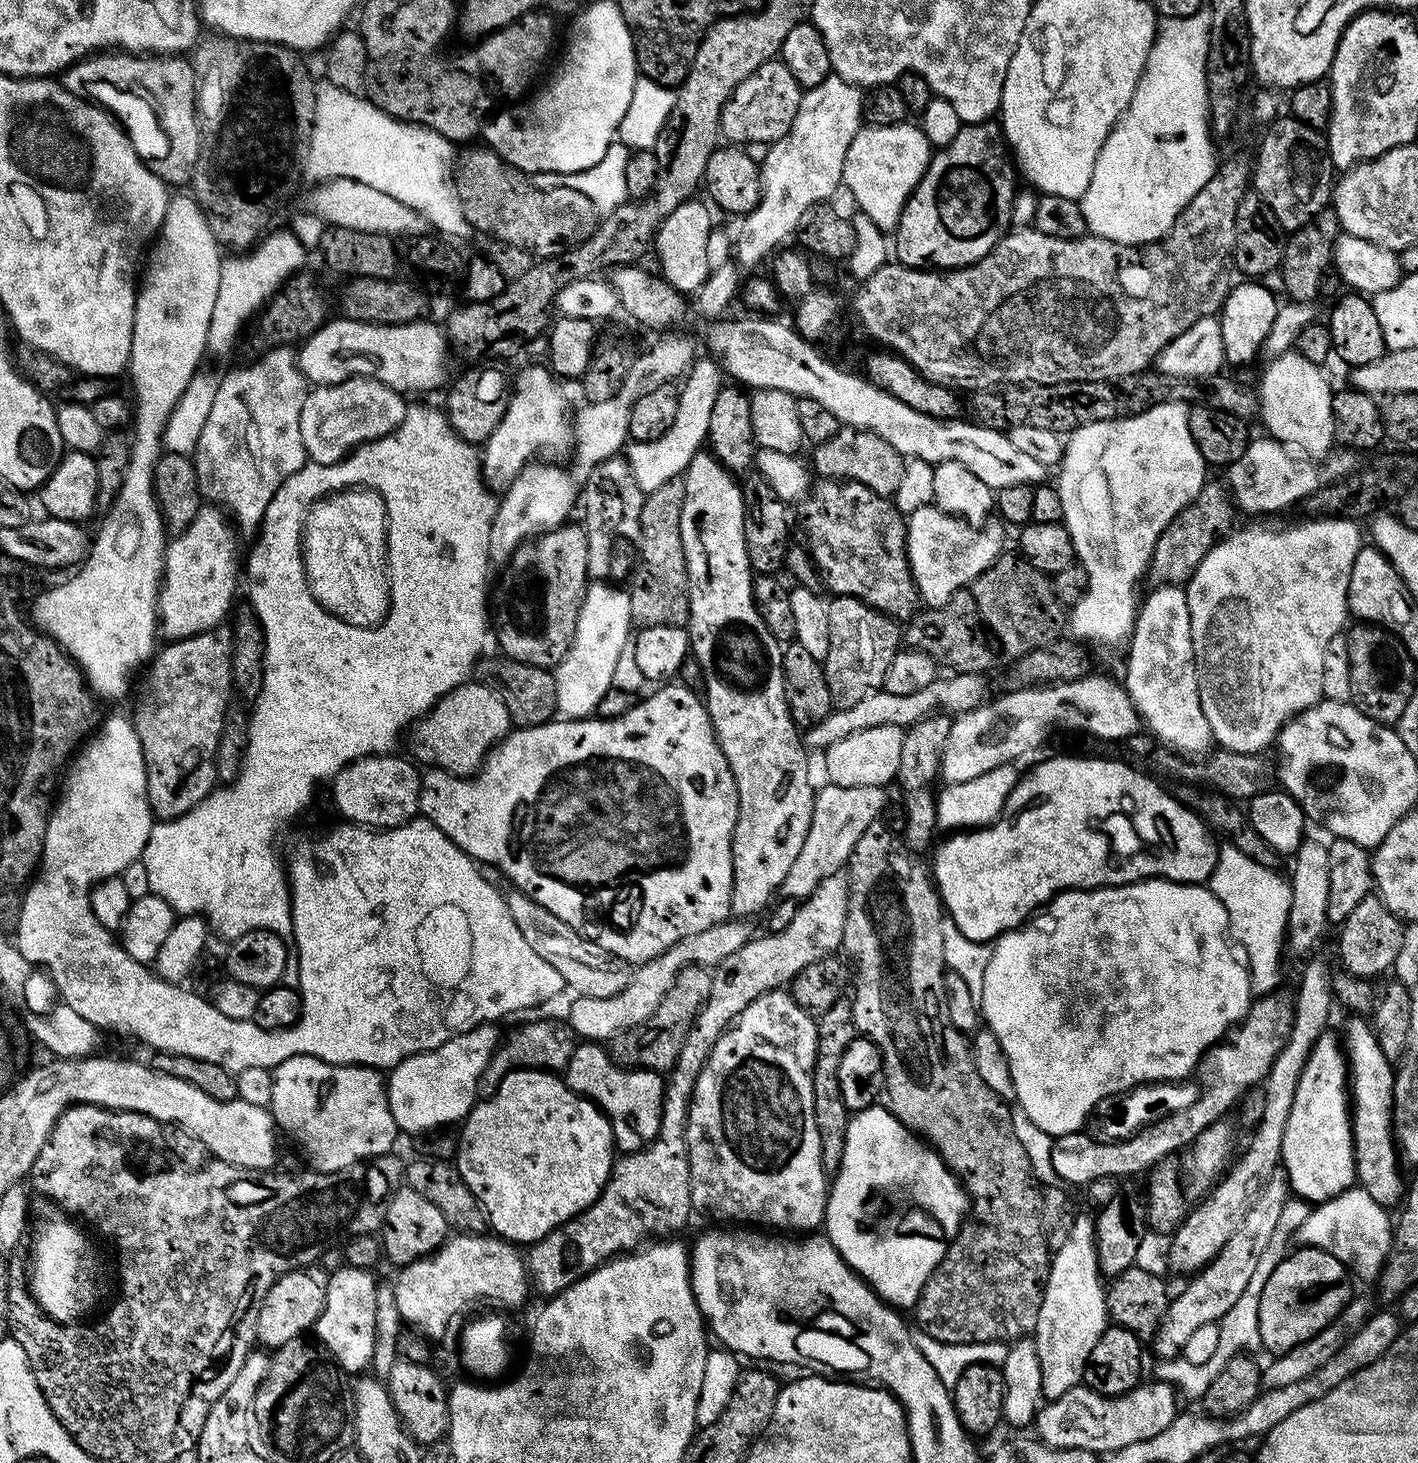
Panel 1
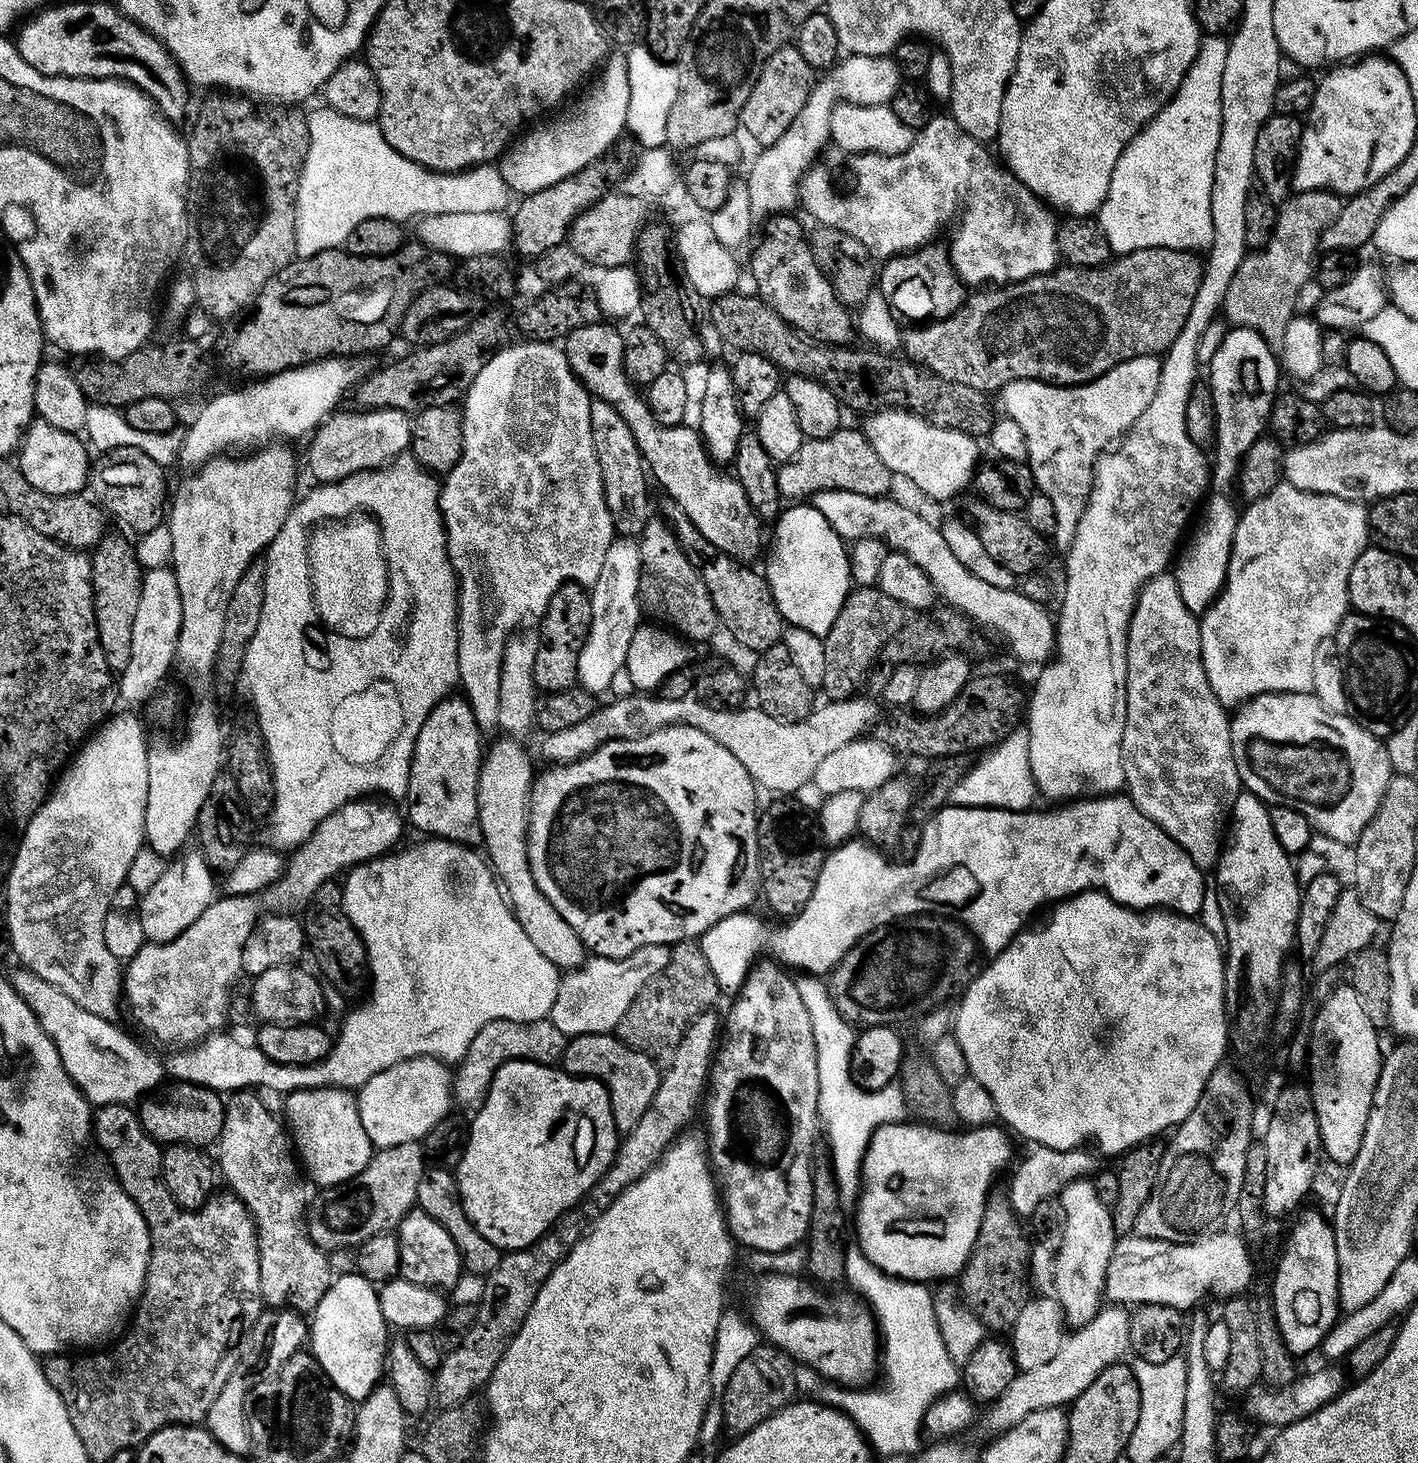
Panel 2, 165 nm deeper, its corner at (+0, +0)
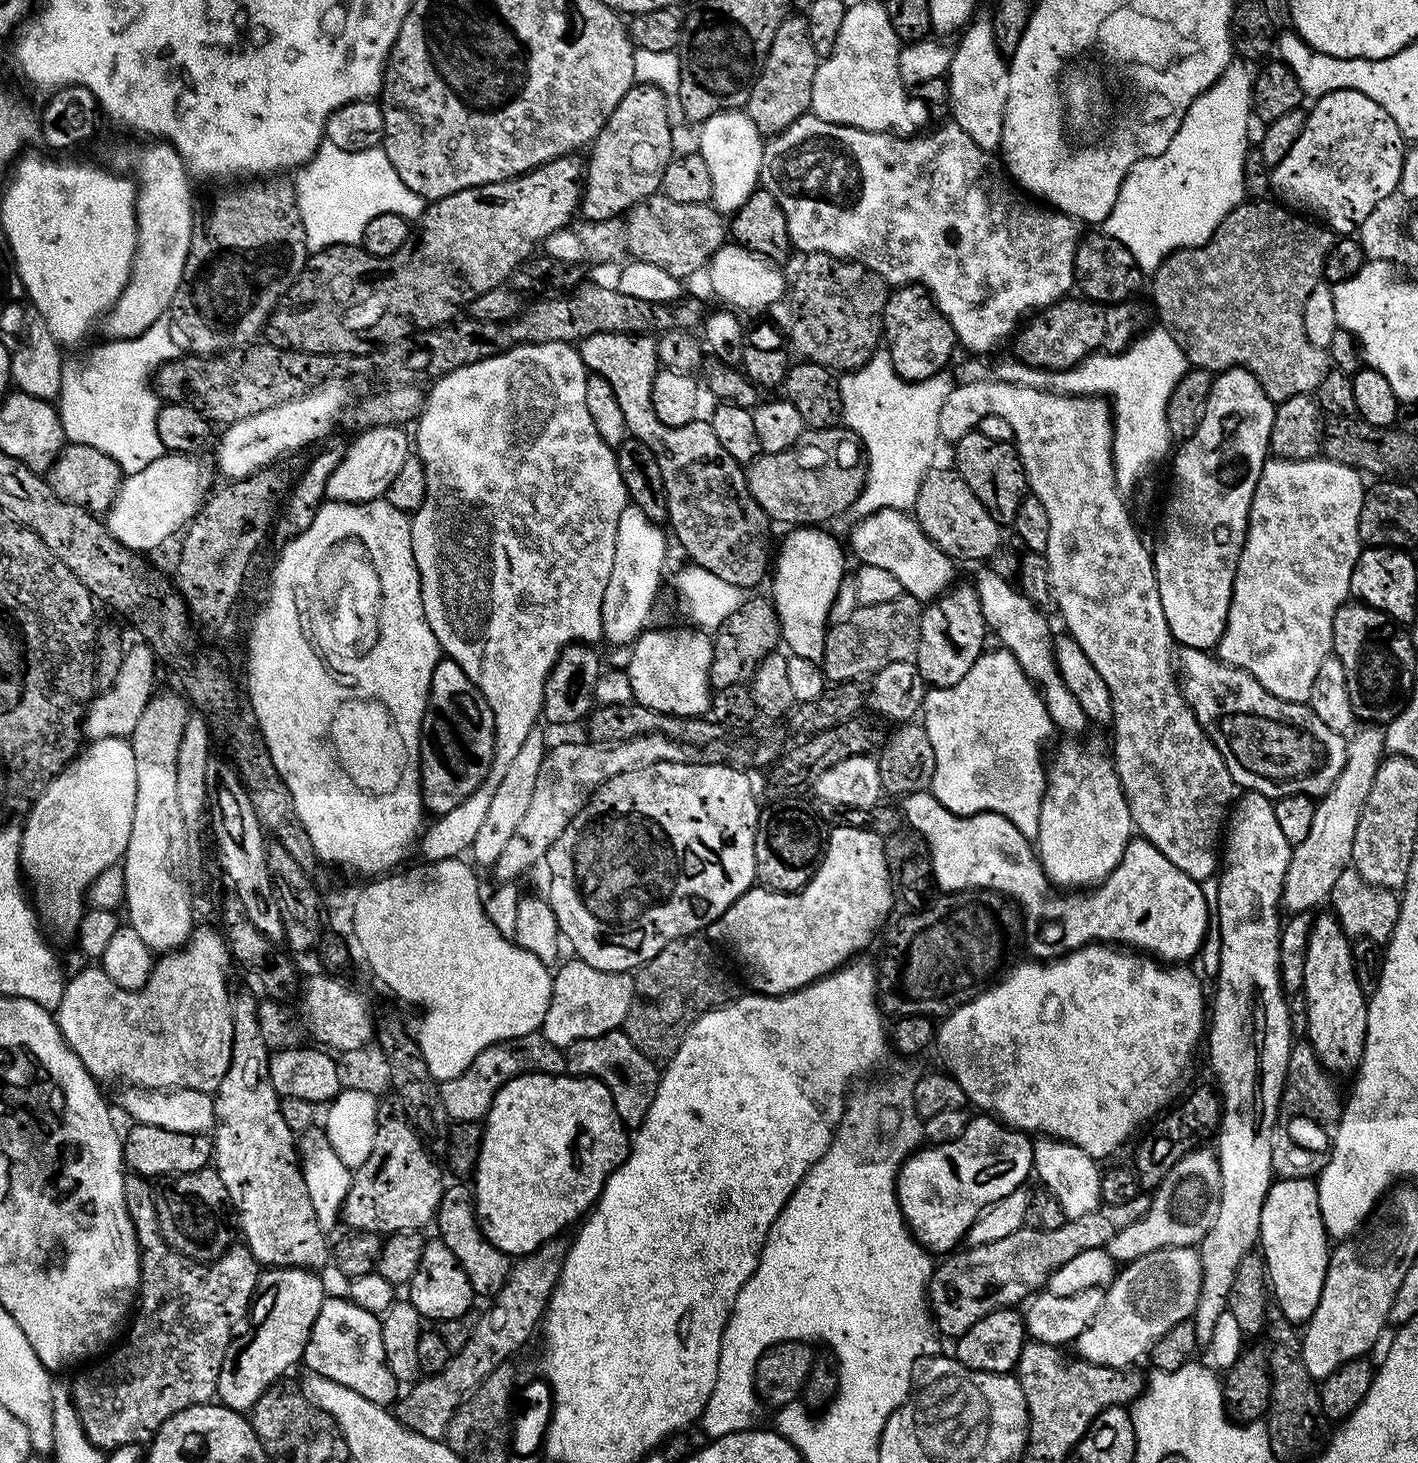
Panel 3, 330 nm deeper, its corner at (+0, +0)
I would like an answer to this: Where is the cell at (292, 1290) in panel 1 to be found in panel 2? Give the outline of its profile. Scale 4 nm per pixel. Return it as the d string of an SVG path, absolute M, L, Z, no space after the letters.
M240 1090L227 1101L218 1147L218 1172L223 1183L225 1180L229 1184L225 1185L247 1206L256 1222L261 1301L269 1309L315 1312L334 1277L325 1249L317 1246L306 1231L310 1192L304 1189L306 1180L285 1125L262 1106L255 1091Z

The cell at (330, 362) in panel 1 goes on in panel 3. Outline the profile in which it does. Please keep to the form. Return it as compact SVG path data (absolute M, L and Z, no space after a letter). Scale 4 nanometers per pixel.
M165 454L151 462L144 470L130 473L121 479L114 502L106 513L106 523L110 534L119 544L126 546L133 554L145 554L144 552L151 548L166 543L176 531L179 533L199 512L205 499L204 476L200 473L200 464L196 458L188 454Z

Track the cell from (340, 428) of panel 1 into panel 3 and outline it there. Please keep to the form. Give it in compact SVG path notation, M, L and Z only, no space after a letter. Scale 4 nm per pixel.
M403 427L365 428L352 445L344 448L344 457L326 482L325 497L331 502L365 504L379 500L387 493L390 482L402 470L402 462L410 459L410 436Z

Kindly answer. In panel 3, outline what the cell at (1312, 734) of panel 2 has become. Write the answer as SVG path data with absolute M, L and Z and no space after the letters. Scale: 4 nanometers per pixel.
M1202 648L1179 649L1178 679L1192 713L1214 742L1218 754L1222 754L1234 784L1241 789L1269 798L1290 794L1319 798L1327 794L1332 781L1342 774L1342 766L1346 766L1348 741L1341 733L1330 730L1330 726L1326 726L1326 722L1322 722L1322 718L1318 718L1307 704L1295 704L1270 694L1246 670L1225 664L1211 651Z

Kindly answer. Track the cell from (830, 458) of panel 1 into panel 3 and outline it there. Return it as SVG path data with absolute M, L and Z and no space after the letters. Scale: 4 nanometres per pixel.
M847 426L831 428L814 428L806 430L798 438L794 446L777 452L761 454L757 460L747 465L746 475L748 489L758 506L768 516L769 521L787 526L824 526L827 520L840 516L851 509L864 488L864 480L868 477L864 446L860 437L855 436Z

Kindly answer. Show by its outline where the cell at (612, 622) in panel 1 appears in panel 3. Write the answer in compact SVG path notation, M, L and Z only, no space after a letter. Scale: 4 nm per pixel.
M629 503L622 510L622 518L618 518L618 534L614 546L614 570L610 570L610 578L606 582L606 594L602 598L602 630L603 639L609 640L612 646L626 646L641 632L645 631L649 623L648 615L656 604L656 595L660 592L660 575L664 572L664 555L668 552L668 544L664 541L664 532L657 521L646 518L638 506Z

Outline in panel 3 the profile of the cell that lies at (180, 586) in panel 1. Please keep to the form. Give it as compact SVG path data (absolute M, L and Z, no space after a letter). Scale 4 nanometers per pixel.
M139 642L127 649L124 654L122 668L109 688L103 689L89 704L84 717L82 732L89 741L110 738L111 736L131 737L134 726L138 726L138 718L142 718L142 710L153 698L156 684L156 667L158 661L155 652L147 643Z

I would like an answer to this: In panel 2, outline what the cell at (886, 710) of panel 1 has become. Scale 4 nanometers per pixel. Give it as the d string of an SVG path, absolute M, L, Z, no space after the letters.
M657 694L617 696L610 699L609 704L601 703L575 726L547 733L540 744L540 752L552 760L548 762L553 765L571 764L611 740L629 740L671 724L685 724L702 730L702 734L710 734L714 742L726 746L726 750L746 766L761 789L776 792L772 794L796 794L807 780L809 783L815 777L826 754L834 754L834 750L861 739L880 720L881 705L876 705L877 701L867 695L860 695L853 694L846 700L828 700L821 708L820 705L813 707L812 713L798 722L775 720L758 706L712 709L697 698L674 701Z

